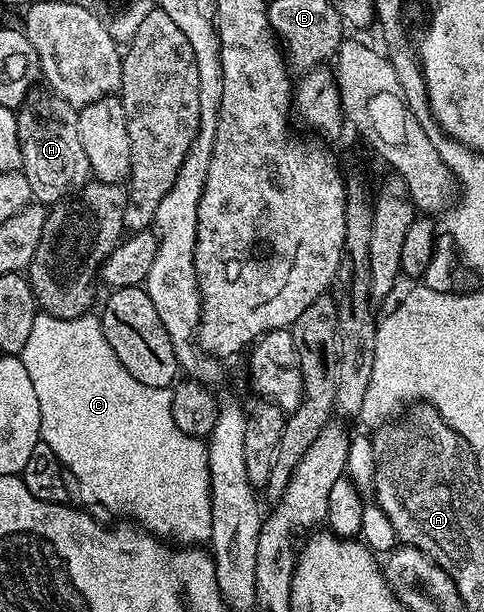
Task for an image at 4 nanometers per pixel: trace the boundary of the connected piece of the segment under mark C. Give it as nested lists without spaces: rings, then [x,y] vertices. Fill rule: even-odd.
[[[36,314],[34,329],[30,329],[30,338],[18,358],[26,365],[38,397],[40,438],[54,449],[67,474],[80,482],[85,496],[88,494],[112,511],[128,510],[143,530],[165,540],[177,539],[180,545],[200,545],[203,539],[211,540],[212,485],[205,440],[188,435],[175,424],[172,387],[142,385],[118,361],[95,314],[73,319]]]

